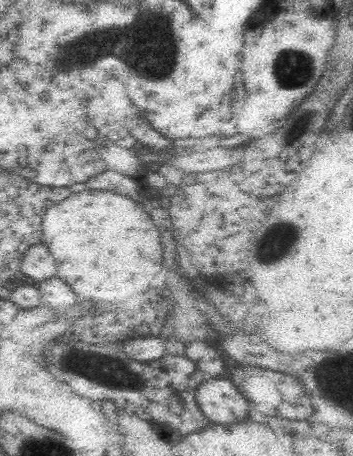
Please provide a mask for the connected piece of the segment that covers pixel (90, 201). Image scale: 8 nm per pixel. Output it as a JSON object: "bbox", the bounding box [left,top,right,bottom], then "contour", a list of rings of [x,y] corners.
{"bbox":[41,187,164,303],"contour":[[[87,187],[46,209],[41,222],[42,243],[57,264],[57,277],[72,285],[74,294],[86,297],[84,301],[96,295],[112,295],[112,303],[120,303],[128,295],[140,295],[142,291],[134,289],[136,281],[152,283],[164,267],[158,223],[148,219],[144,209],[124,195]]]}

